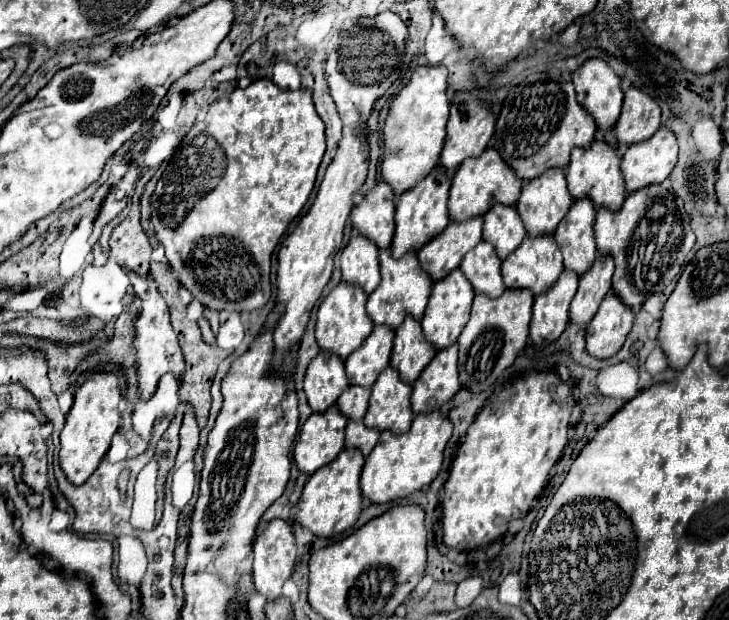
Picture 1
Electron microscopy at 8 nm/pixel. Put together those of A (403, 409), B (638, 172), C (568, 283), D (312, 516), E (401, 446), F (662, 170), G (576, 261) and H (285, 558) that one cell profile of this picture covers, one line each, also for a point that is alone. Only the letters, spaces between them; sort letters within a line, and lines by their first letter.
A
B F
C
D
E
G
H

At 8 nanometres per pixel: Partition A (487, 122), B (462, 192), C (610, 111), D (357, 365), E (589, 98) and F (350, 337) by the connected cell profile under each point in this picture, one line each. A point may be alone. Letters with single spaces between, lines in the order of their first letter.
A
B
C E
D
F

